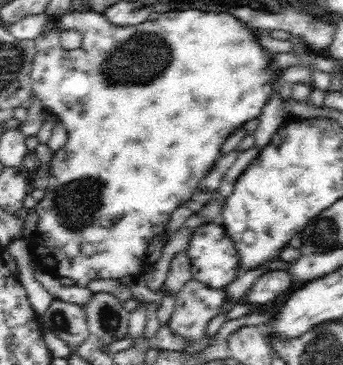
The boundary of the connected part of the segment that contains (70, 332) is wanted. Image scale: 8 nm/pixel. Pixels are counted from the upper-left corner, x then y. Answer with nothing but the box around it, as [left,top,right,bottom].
[39,299,91,349]

